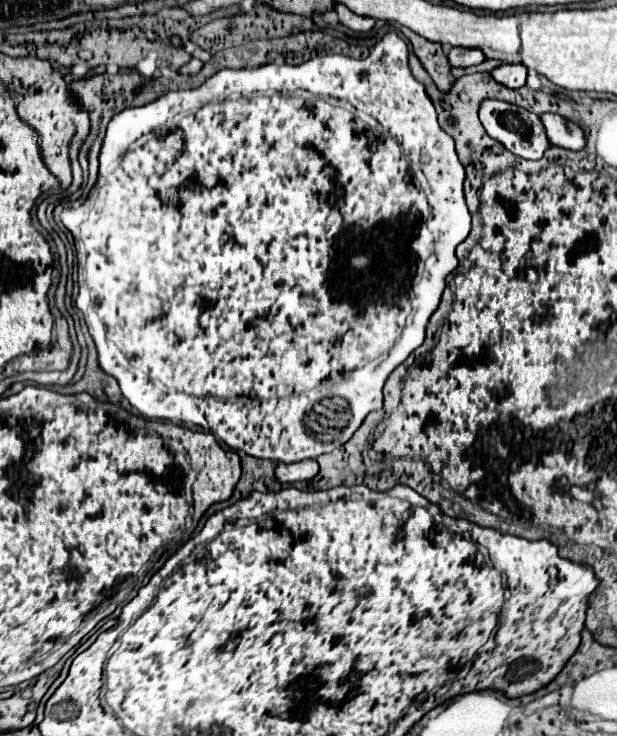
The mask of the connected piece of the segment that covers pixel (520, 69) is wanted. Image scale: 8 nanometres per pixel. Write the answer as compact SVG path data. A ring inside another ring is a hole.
M500 64L492 70L496 82L508 88L522 88L526 84L526 66L522 64Z

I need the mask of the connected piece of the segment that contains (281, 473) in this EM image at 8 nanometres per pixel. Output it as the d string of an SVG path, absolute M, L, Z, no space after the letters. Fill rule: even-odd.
M302 460L294 464L278 464L276 466L276 478L282 484L292 484L300 480L312 480L318 474L320 466L316 460Z

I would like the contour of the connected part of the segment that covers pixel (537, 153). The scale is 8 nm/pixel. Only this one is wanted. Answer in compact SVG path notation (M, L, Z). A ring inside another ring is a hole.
M482 100L480 110L478 110L478 118L484 126L484 130L496 138L498 142L502 142L512 154L526 158L526 160L538 160L542 158L544 150L550 146L550 142L546 140L546 134L542 132L542 122L536 114L526 112L524 108L504 102L504 100Z

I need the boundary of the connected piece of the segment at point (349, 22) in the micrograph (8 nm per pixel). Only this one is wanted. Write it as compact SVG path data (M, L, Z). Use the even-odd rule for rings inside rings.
M334 4L334 10L338 14L338 20L354 32L368 32L374 26L374 18L358 16L356 12L350 12L344 4Z

